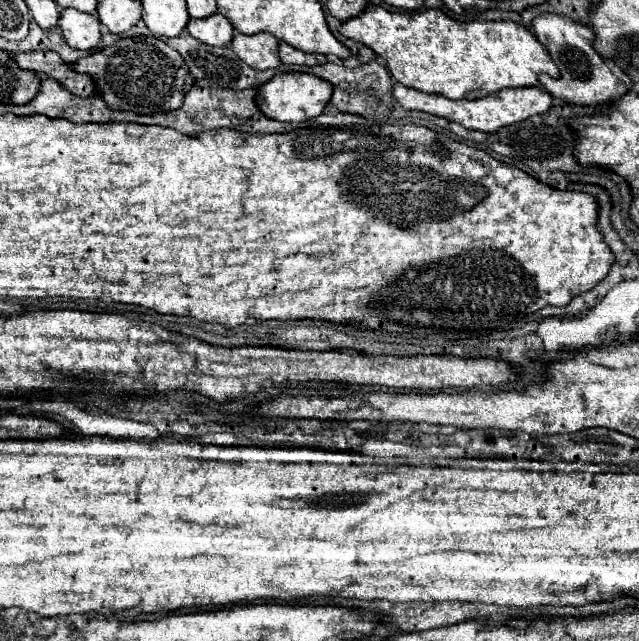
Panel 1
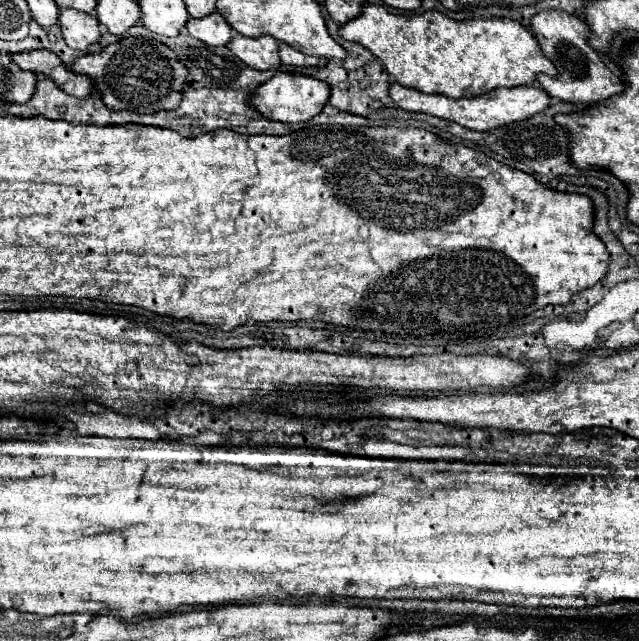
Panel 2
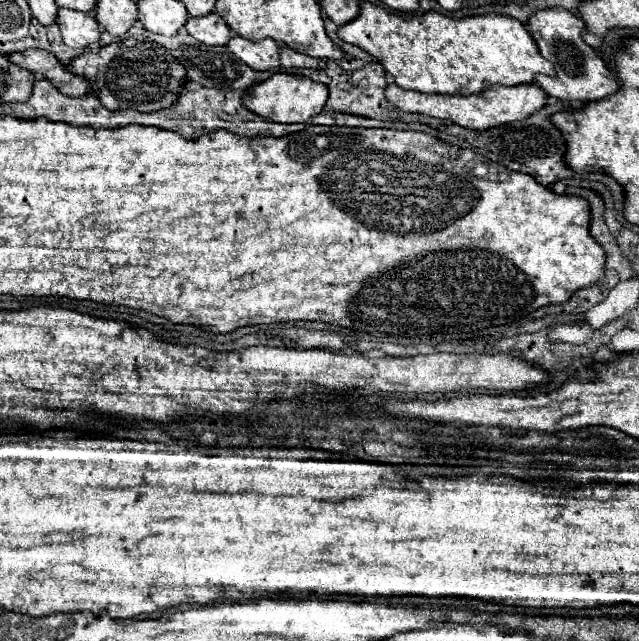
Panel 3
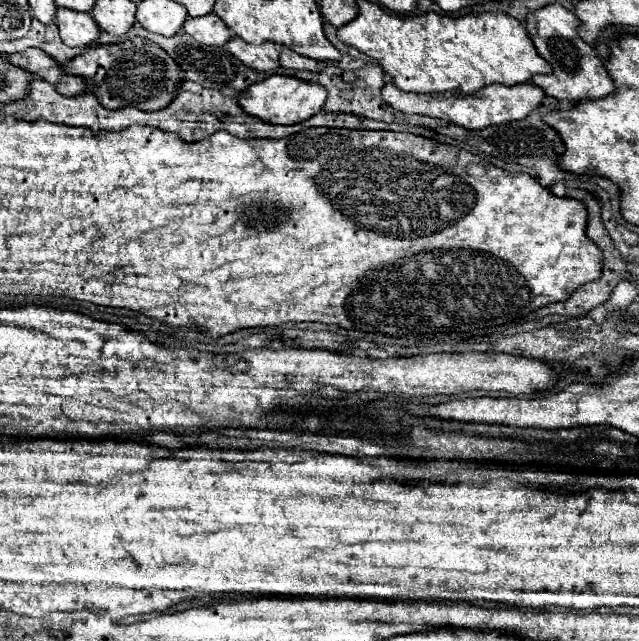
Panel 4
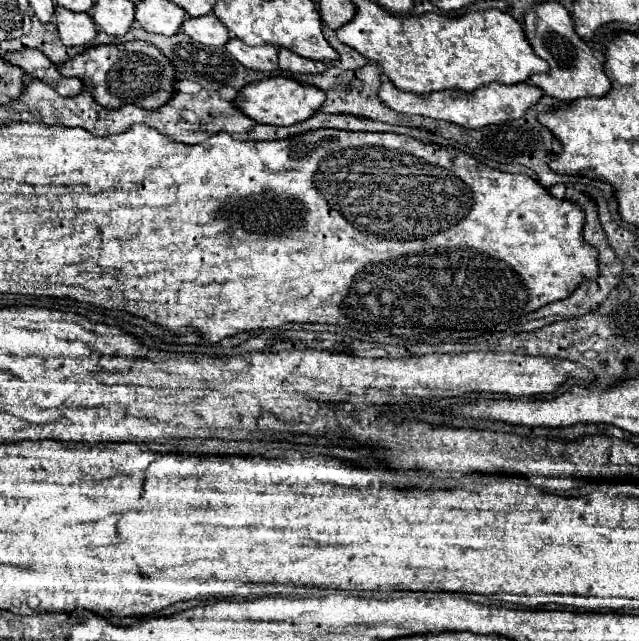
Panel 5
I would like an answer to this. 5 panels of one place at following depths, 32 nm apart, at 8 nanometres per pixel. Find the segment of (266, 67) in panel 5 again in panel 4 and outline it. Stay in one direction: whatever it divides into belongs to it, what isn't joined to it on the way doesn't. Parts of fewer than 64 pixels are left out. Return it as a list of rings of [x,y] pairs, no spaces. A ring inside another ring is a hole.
[[[238,36],[230,38],[226,48],[248,68],[256,70],[256,72],[274,72],[280,64],[278,64],[278,46],[272,42],[264,42],[264,44],[248,44],[244,40],[240,40]]]

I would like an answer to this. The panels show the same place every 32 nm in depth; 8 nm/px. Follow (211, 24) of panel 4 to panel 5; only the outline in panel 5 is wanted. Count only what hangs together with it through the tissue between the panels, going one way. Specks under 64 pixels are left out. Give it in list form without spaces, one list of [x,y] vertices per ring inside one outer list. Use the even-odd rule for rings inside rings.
[[[206,14],[206,16],[198,16],[198,18],[186,18],[182,22],[180,30],[184,34],[188,34],[192,40],[206,44],[206,46],[224,46],[230,40],[228,30],[224,28],[224,24],[220,24],[220,20],[216,20],[214,14]]]

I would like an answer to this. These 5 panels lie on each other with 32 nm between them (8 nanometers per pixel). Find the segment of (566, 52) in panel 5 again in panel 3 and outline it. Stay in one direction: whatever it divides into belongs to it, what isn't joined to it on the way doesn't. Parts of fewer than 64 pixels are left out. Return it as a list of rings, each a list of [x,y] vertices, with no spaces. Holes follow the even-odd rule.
[[[554,6],[554,8],[544,8],[528,18],[528,32],[534,38],[540,54],[552,62],[556,74],[554,76],[544,76],[536,74],[534,84],[538,84],[548,96],[554,96],[564,102],[594,102],[608,98],[618,90],[614,74],[606,68],[602,58],[596,54],[594,48],[590,48],[582,40],[582,26],[584,22],[570,14],[568,10]]]

